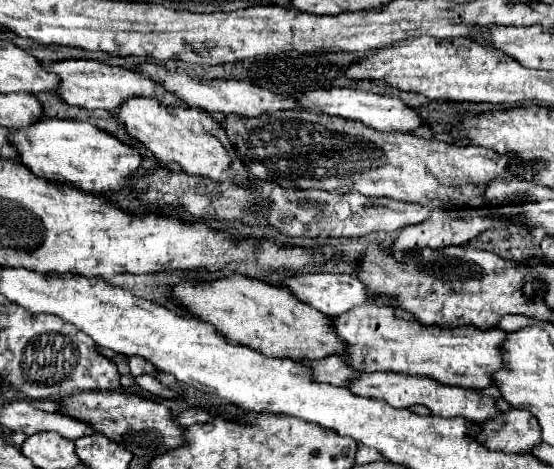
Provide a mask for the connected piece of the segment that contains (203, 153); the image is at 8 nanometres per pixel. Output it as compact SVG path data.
M130 98L124 104L120 104L116 118L126 128L128 136L134 142L144 144L162 166L178 162L184 172L208 176L212 180L230 178L234 184L242 184L242 180L248 180L246 166L238 158L232 158L230 152L224 148L224 144L216 136L194 132L194 128L190 128L190 118L184 112L190 112L190 108L164 106L154 98Z

